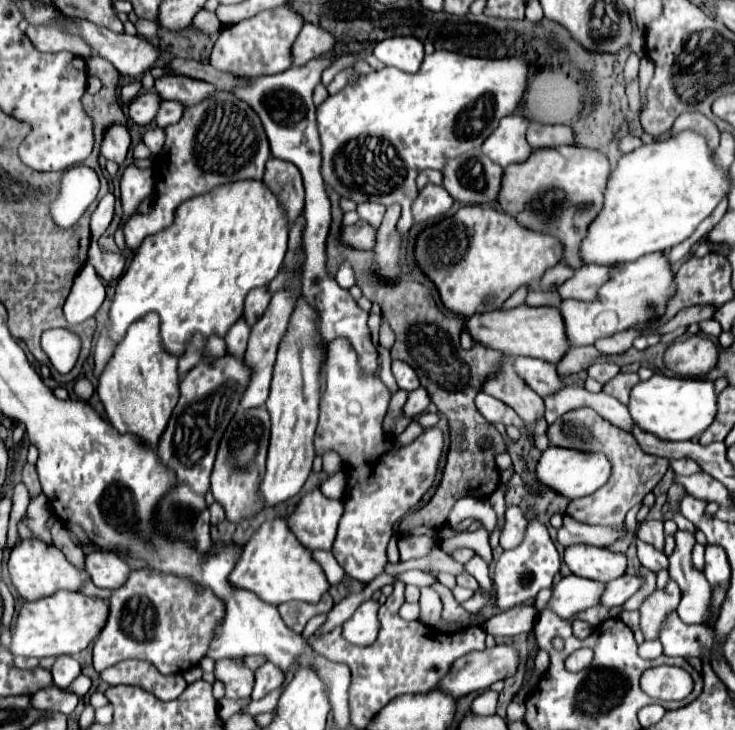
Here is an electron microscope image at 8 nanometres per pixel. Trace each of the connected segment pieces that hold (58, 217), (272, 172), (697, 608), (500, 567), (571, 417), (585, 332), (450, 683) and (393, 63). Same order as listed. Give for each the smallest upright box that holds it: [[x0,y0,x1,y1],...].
[[51,165,99,229],[263,157,305,227],[669,531,713,623],[485,515,559,609],[549,407,669,529],[561,253,675,347],[441,645,519,697],[373,37,423,73]]

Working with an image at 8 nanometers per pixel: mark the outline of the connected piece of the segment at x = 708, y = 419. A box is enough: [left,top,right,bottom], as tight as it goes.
[629,373,717,441]

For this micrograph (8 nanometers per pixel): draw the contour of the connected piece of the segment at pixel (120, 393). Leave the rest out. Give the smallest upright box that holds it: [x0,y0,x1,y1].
[97,315,179,449]

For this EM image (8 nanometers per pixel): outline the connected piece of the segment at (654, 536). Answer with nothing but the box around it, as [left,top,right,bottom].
[637,521,665,551]

